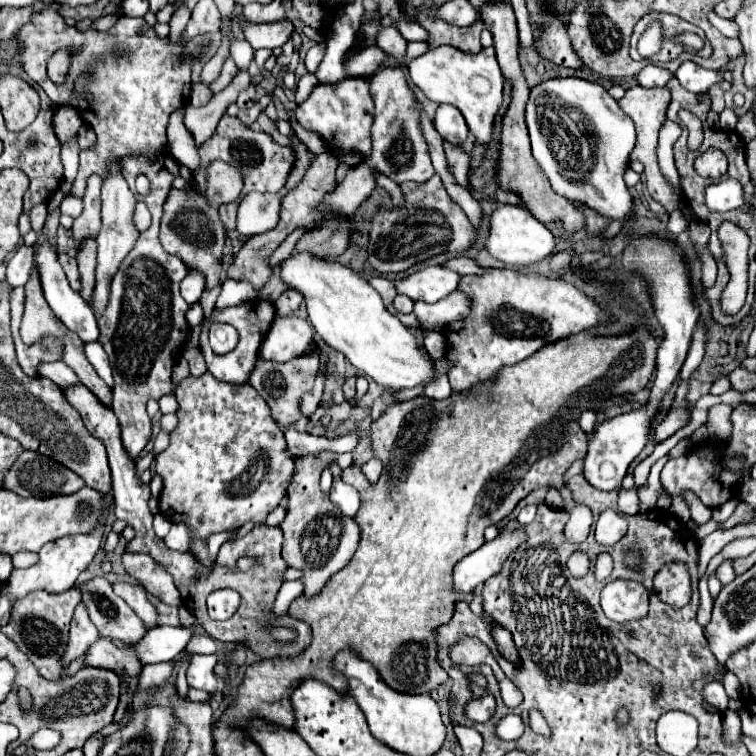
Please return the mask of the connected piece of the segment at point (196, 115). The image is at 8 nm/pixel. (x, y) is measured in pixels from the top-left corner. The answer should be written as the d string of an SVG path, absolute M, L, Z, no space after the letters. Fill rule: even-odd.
M239 70L235 79L229 83L229 87L225 87L223 91L217 91L207 105L185 107L185 127L193 133L197 145L205 143L209 135L213 135L213 129L217 127L217 121L221 119L225 109L237 101L241 91L247 91L249 87L251 87L251 75L248 70Z

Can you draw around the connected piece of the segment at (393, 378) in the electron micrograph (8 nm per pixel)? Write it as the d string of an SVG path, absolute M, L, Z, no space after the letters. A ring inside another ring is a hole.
M303 251L283 259L279 263L279 275L283 283L303 295L309 321L319 337L333 349L341 351L353 367L373 377L379 385L387 389L403 389L433 381L433 363L417 337L387 311L381 295L351 267Z

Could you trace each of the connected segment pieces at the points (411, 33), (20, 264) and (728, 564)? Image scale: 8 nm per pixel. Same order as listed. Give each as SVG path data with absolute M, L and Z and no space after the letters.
M397 23L397 29L407 41L427 41L429 33L419 23Z
M21 245L15 255L7 261L6 281L12 287L23 287L29 279L29 271L33 267L33 249Z
M725 559L725 561L719 565L717 577L719 577L719 581L721 581L723 585L727 585L727 583L731 583L731 581L735 579L735 571L733 571L733 561L731 561L731 559Z

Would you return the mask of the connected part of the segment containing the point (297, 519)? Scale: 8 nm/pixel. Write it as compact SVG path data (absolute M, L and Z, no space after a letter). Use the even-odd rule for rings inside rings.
M331 451L297 459L297 469L293 475L293 481L289 485L289 509L287 517L281 523L281 529L285 533L283 541L283 559L289 561L289 567L295 567L303 571L301 583L305 585L305 597L311 599L315 597L325 581L343 569L347 561L353 557L357 543L359 543L359 529L357 523L351 517L345 517L331 501L329 495L319 489L319 477L325 467L337 462L338 466L345 469L352 465L353 457L351 453L336 454Z

